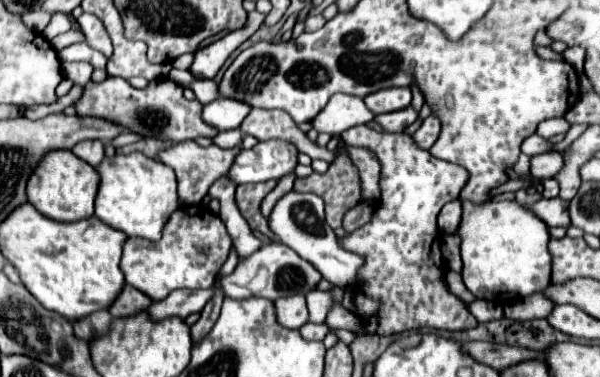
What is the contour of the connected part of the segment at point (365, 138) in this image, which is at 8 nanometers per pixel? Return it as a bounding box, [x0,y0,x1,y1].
[338,125,478,335]

